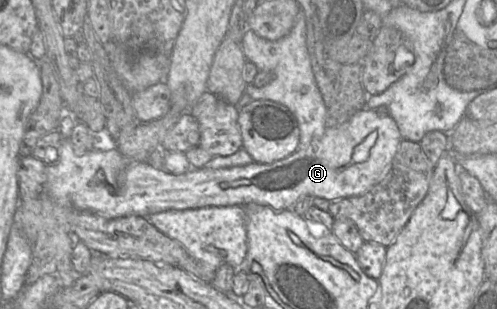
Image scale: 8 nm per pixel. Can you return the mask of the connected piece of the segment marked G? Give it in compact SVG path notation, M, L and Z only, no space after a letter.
M364 108L347 122L326 128L324 133L307 147L297 149L290 156L273 163L252 162L244 166L220 169L191 168L182 174L172 174L148 162L127 158L117 149L108 151L91 149L83 155L76 155L70 140L64 138L59 148L58 162L46 167L44 193L38 198L19 203L16 224L20 224L33 248L33 263L26 276L25 285L33 283L46 274L55 276L62 287L71 286L79 278L80 275L73 269L70 260L74 237L66 222L68 207L88 210L107 218L118 218L127 215L148 217L168 210L249 204L268 206L275 211L282 211L289 209L300 198L307 195L334 202L342 198L362 195L378 184L390 170L401 141L398 126L389 114L379 115L374 109Z

